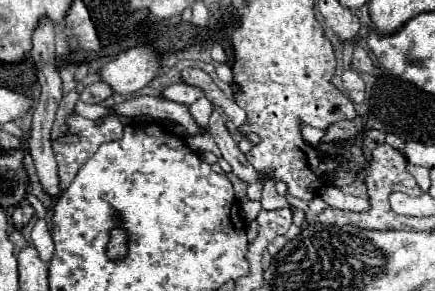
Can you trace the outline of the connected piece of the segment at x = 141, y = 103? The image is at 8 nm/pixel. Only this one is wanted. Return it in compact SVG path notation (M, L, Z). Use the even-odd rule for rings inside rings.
M133 97L127 99L119 105L113 107L119 115L127 115L127 117L135 117L135 115L149 115L153 119L171 119L175 123L181 123L187 131L187 135L195 135L201 133L201 129L197 127L197 123L193 121L187 105L179 105L167 99L159 99L159 97Z

